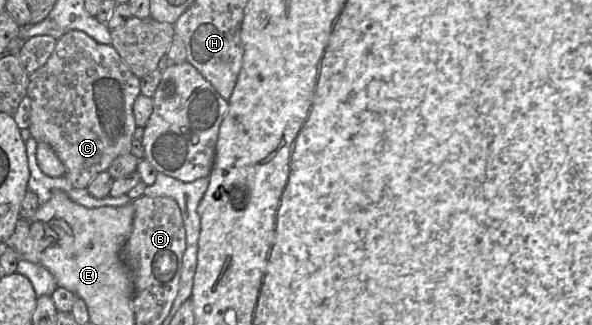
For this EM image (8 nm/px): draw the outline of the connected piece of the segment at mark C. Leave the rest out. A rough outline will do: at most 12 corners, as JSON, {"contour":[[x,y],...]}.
{"contour":[[58,39],[30,74],[31,136],[87,189],[131,153],[141,80]]}

